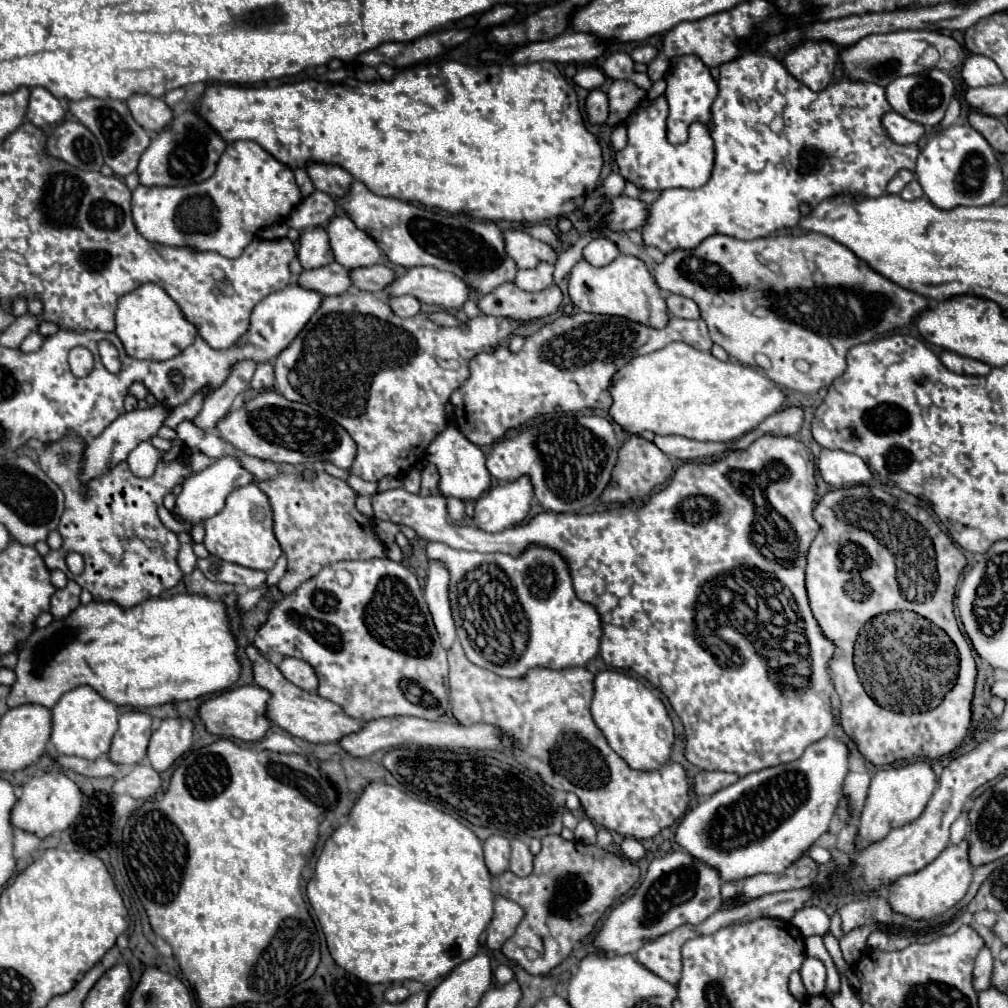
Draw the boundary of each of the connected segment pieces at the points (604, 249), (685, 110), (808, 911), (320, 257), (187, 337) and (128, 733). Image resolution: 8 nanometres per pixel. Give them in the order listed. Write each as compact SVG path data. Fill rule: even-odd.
M596 238L584 248L584 260L592 266L598 266L598 268L610 264L618 256L620 256L618 246L608 238Z
M694 54L676 56L670 60L670 74L666 74L666 92L664 98L668 102L668 120L666 120L666 138L672 144L682 144L688 140L688 126L692 122L700 122L712 128L712 102L716 100L718 86L710 74L710 68Z
M808 906L808 908L798 910L790 922L802 932L802 936L810 936L810 934L824 936L824 932L830 928L828 916L816 906Z
M312 228L312 230L304 230L300 234L298 260L304 270L322 268L322 266L328 266L334 262L334 254L330 250L328 234L324 228Z
M142 284L140 288L118 298L116 304L116 336L122 340L124 350L136 360L170 360L194 342L196 328L184 320L178 304L158 286Z
M124 712L112 738L108 758L118 766L134 766L146 758L148 738L152 734L152 718L144 712Z

